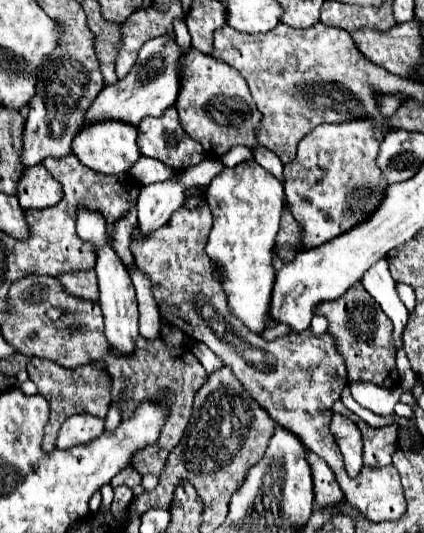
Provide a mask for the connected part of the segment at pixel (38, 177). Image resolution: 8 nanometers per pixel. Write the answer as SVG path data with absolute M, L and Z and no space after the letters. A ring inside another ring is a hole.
M38 164L24 170L24 176L18 184L18 200L22 208L48 208L58 204L62 198L62 186L56 182L50 172Z

